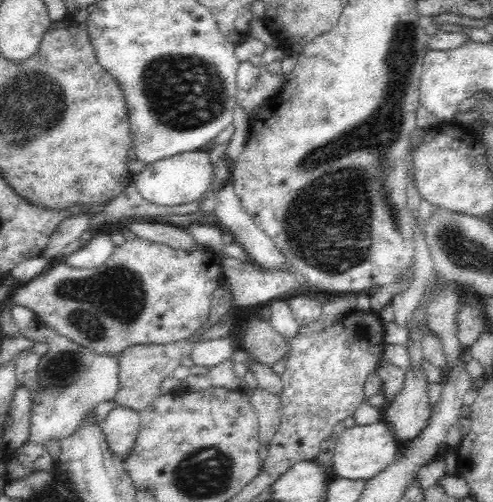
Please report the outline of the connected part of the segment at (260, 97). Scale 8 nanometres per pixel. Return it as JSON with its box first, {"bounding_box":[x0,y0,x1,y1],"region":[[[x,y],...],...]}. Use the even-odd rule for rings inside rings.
{"bounding_box":[237,65,287,116],"region":[[[260,65],[259,76],[254,87],[239,94],[237,105],[250,116],[254,108],[265,104],[274,94],[280,92],[284,83],[287,83],[286,75],[273,75],[268,71],[266,65]]]}

